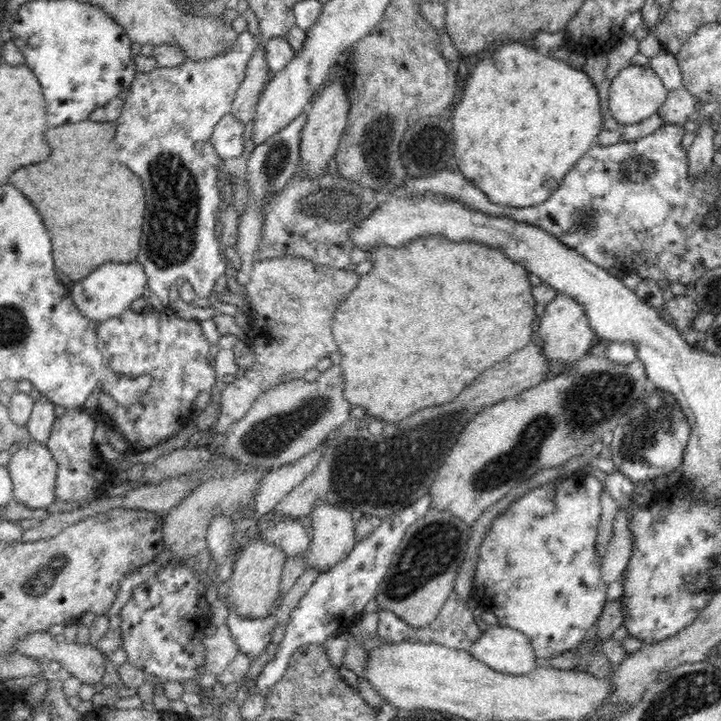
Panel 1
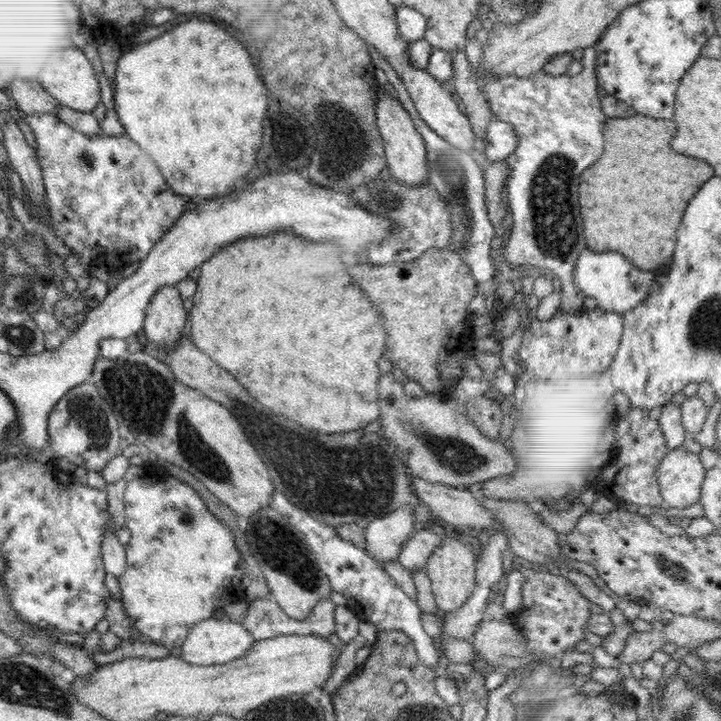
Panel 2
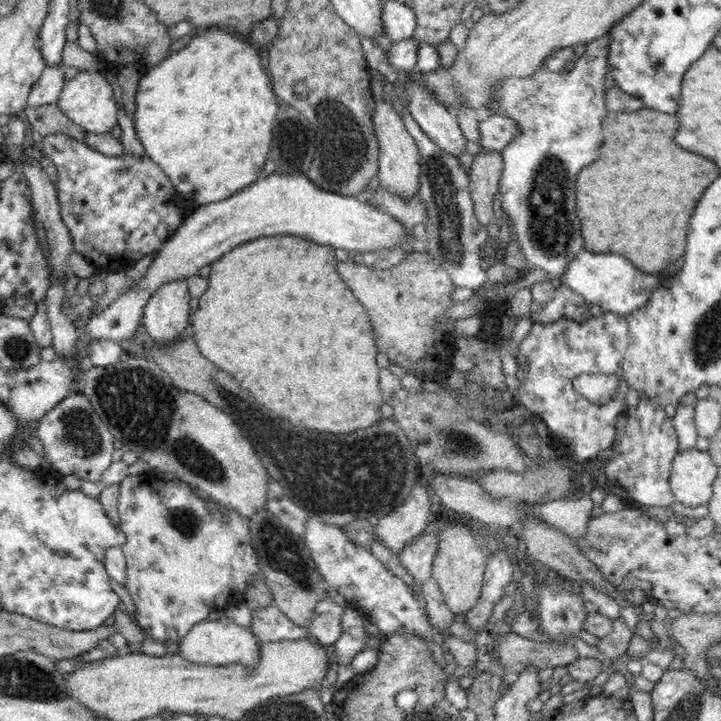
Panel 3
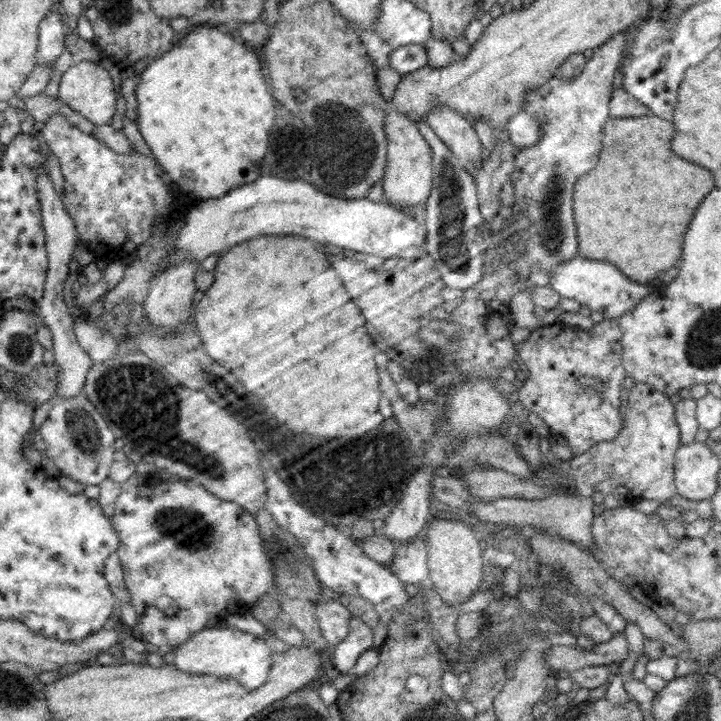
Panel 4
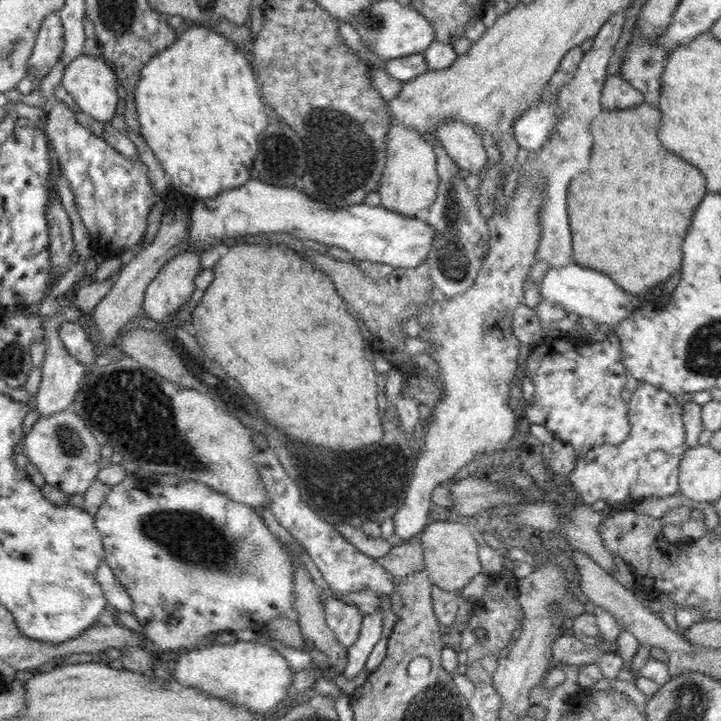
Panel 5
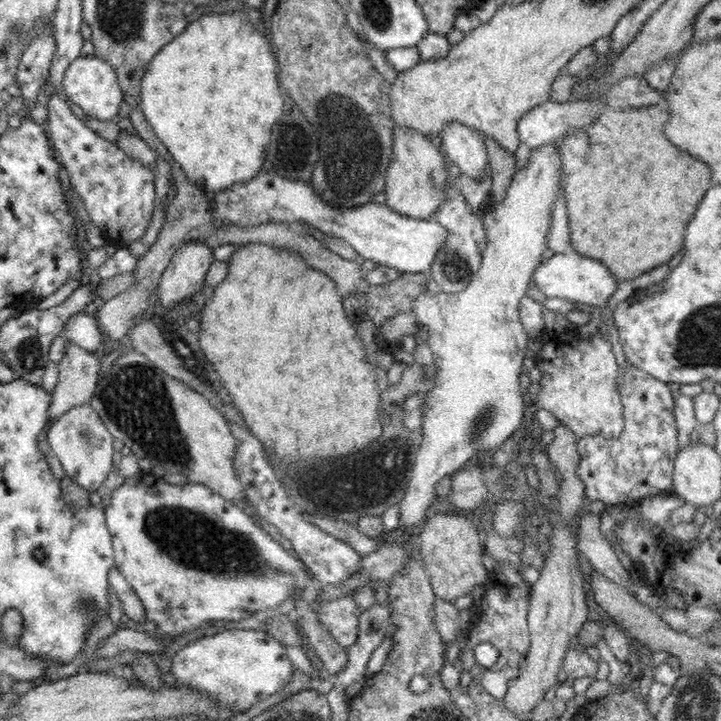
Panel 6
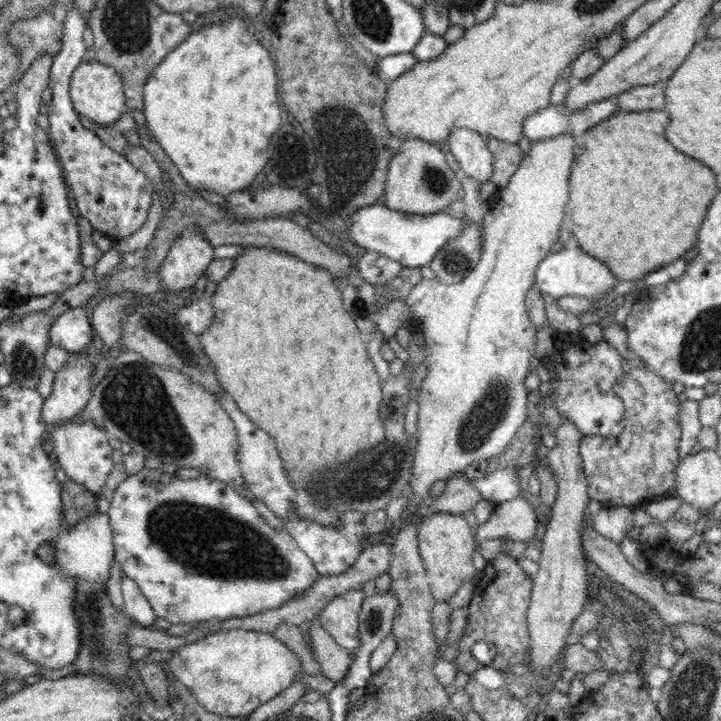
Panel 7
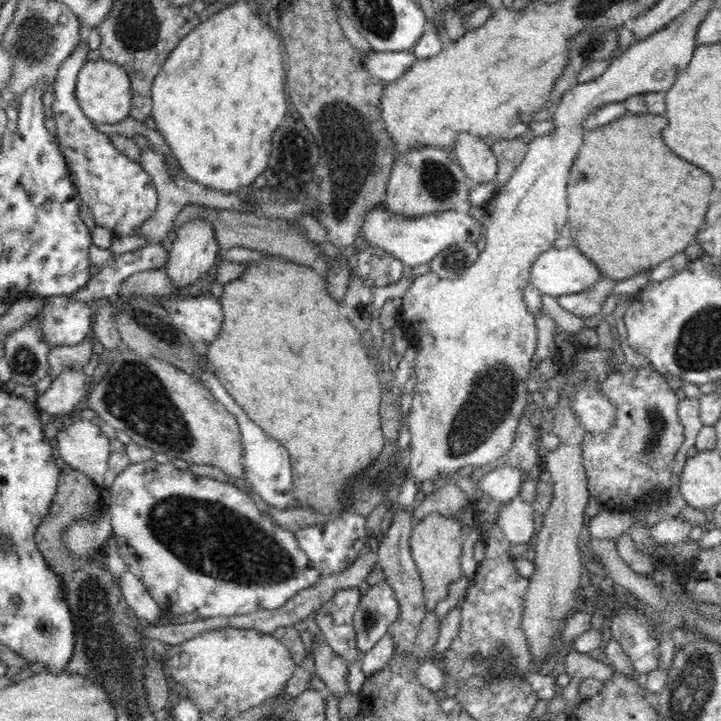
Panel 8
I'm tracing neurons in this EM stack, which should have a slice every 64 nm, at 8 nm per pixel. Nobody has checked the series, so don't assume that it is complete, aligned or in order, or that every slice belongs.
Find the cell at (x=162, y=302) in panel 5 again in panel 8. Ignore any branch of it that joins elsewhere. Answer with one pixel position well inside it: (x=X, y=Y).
(x=195, y=250)

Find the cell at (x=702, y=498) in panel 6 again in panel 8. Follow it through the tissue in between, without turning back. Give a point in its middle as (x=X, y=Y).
(x=707, y=481)

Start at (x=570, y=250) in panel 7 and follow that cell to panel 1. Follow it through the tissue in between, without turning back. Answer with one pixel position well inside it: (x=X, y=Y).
(x=108, y=290)

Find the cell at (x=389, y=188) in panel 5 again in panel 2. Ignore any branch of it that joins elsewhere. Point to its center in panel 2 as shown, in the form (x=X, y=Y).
(x=406, y=150)

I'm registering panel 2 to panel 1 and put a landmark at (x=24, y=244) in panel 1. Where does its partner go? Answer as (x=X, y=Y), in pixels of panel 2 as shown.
(x=701, y=236)

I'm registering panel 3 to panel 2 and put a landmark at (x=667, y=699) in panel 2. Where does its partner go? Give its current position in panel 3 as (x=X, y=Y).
(x=664, y=702)

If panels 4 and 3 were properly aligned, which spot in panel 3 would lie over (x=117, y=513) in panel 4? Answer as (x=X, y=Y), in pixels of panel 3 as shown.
(x=119, y=510)

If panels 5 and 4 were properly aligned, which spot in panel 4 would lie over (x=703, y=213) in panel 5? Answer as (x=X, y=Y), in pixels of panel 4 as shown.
(x=710, y=206)

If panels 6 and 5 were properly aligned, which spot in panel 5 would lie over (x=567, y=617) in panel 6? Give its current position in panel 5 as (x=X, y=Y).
(x=561, y=606)

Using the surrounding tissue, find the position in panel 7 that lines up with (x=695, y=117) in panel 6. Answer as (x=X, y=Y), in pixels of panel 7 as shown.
(x=697, y=123)

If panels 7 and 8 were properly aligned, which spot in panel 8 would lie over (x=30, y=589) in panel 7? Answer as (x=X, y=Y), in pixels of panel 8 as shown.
(x=29, y=579)

